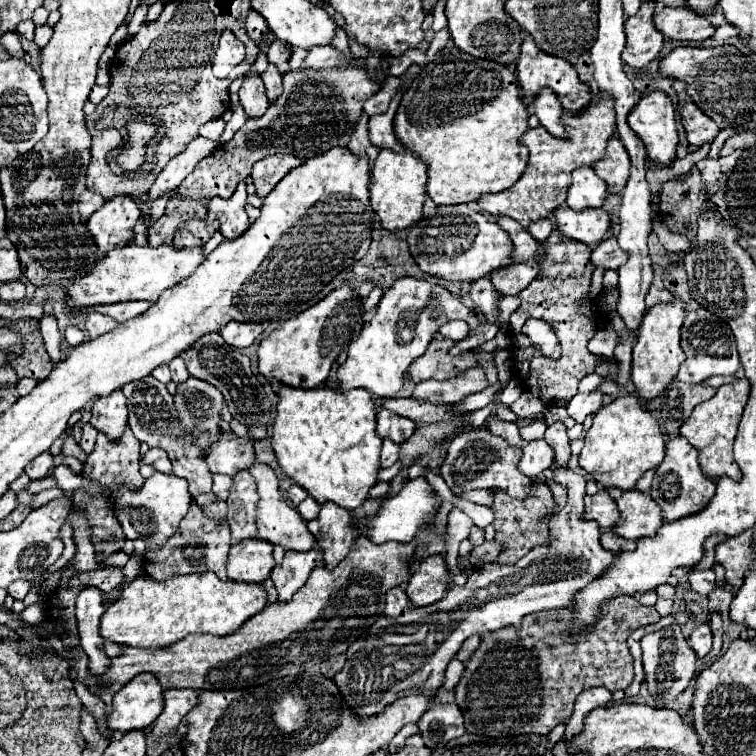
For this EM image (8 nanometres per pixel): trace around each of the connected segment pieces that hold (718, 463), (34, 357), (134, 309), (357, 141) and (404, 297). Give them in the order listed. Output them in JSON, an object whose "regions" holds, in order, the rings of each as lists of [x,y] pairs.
{"regions":[[[[736,379],[730,385],[722,385],[716,395],[704,403],[700,403],[692,415],[688,417],[688,421],[680,427],[680,435],[684,435],[688,439],[688,443],[692,447],[696,447],[700,451],[700,467],[704,471],[706,477],[710,477],[712,481],[718,481],[722,475],[728,475],[730,479],[740,481],[740,469],[732,457],[732,443],[738,431],[738,423],[744,411],[744,405],[748,401],[750,395],[750,383],[748,379]]],[[[20,321],[20,323],[22,323],[20,331],[24,351],[10,364],[17,373],[20,373],[21,378],[32,377],[36,381],[44,381],[54,369],[54,365],[44,349],[42,335],[38,333],[38,321]]],[[[128,301],[128,303],[114,303],[114,305],[108,305],[108,307],[90,307],[88,311],[92,311],[92,309],[104,313],[104,315],[110,315],[118,323],[124,323],[124,321],[148,311],[150,303],[148,301]]],[[[362,115],[360,123],[356,123],[356,131],[352,133],[352,141],[348,143],[348,149],[356,155],[356,157],[368,157],[370,163],[378,157],[378,149],[372,147],[370,139],[368,139],[368,117]]],[[[414,277],[398,279],[384,293],[380,305],[376,307],[374,317],[362,325],[360,335],[350,343],[348,359],[338,367],[336,373],[340,391],[348,393],[352,389],[362,387],[378,399],[398,397],[398,391],[404,387],[410,363],[416,357],[424,355],[432,335],[440,329],[442,323],[452,319],[466,321],[470,329],[476,329],[480,325],[476,311],[464,307],[444,287],[426,279],[414,279]]]]}

